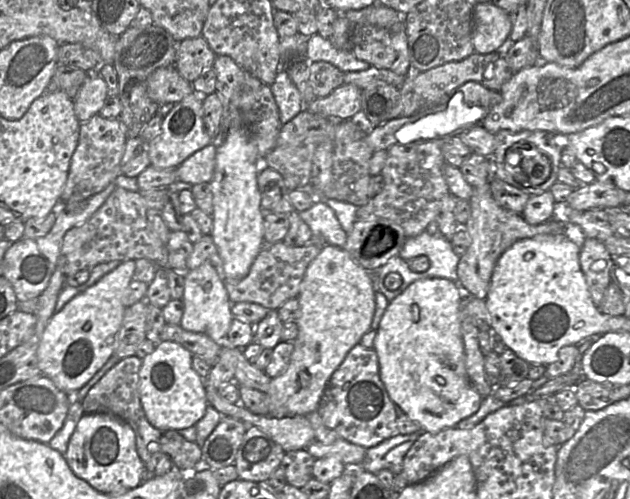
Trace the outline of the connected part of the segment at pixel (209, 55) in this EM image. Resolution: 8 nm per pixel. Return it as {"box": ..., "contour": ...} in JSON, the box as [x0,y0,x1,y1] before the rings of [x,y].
{"box":[175,36,216,83],"contour":[[[202,36],[184,39],[177,43],[175,67],[184,79],[192,83],[204,70],[213,66],[216,56]]]}

